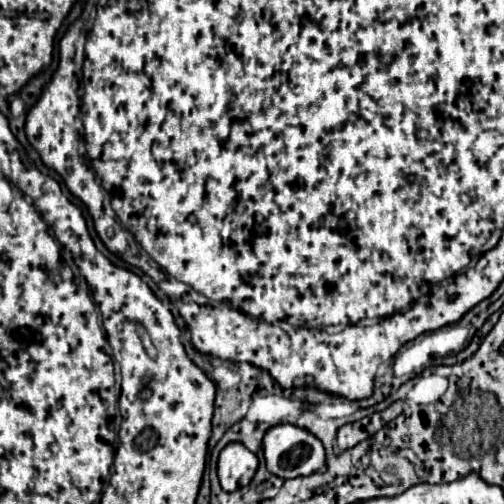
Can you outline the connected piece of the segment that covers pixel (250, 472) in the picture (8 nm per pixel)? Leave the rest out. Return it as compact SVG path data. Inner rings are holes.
M228 443L218 459L218 477L224 491L248 485L258 469L258 457L240 443Z

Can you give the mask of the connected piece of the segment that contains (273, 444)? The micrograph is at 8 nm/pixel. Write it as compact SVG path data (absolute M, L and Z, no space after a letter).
M290 423L274 425L264 435L264 457L266 467L270 473L282 477L282 479L294 479L294 477L306 477L322 469L324 465L324 445L318 437L314 437L310 431L300 429Z

